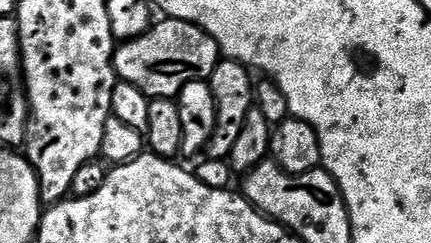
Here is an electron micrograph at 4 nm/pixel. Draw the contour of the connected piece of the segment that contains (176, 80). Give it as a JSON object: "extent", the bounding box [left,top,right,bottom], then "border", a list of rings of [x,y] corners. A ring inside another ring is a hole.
{"extent":[112,17,220,100],"border":[[[165,17],[157,21],[145,34],[129,42],[119,43],[112,57],[119,81],[134,84],[149,100],[154,98],[175,99],[191,82],[205,81],[220,63],[218,44],[202,28],[193,22]]]}

